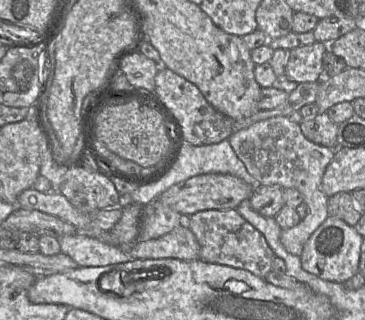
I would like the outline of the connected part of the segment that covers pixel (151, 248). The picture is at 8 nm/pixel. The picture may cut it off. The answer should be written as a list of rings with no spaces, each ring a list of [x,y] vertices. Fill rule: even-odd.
[[[186,223],[169,233],[147,241],[136,241],[130,247],[133,259],[174,258],[184,261],[200,259],[200,245]]]

